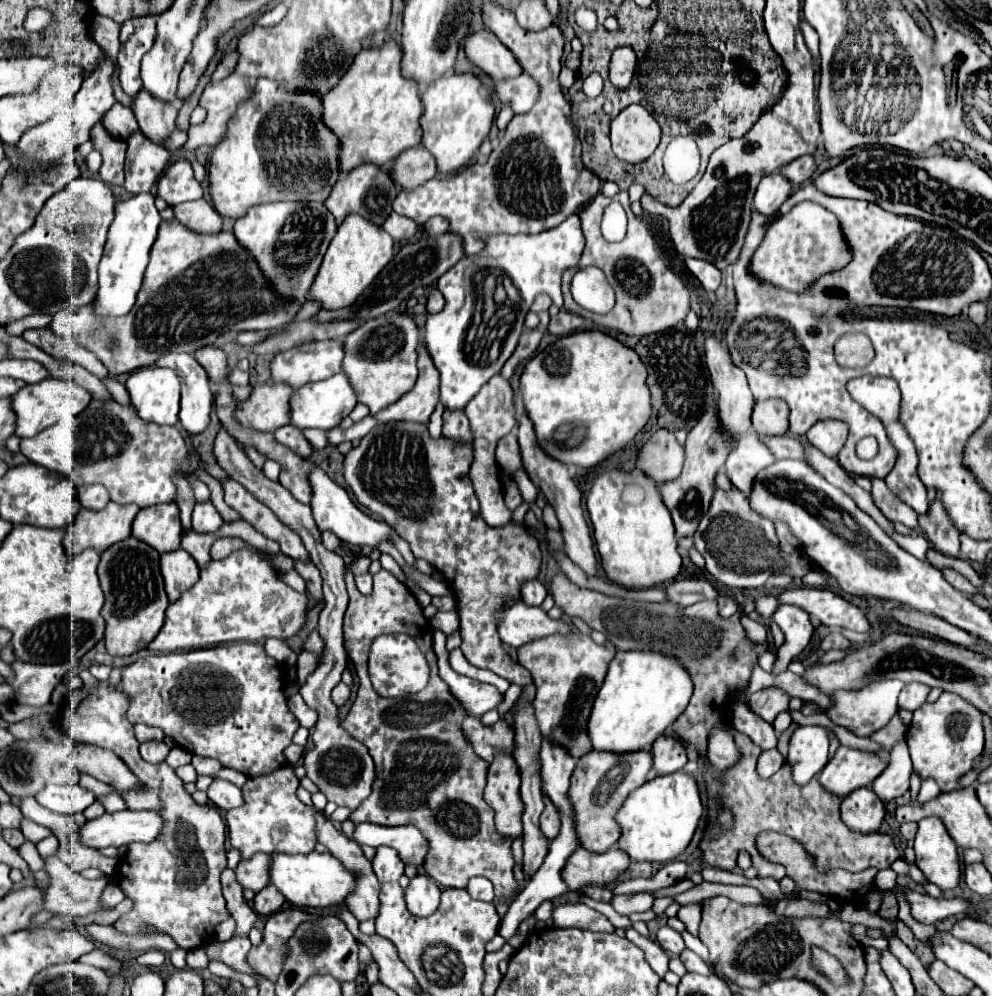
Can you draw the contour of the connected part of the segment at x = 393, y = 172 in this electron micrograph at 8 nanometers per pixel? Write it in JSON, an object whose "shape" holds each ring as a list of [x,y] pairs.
{"shape":[[[414,147],[396,157],[390,167],[390,177],[404,191],[412,191],[436,175],[434,157],[424,147]]]}

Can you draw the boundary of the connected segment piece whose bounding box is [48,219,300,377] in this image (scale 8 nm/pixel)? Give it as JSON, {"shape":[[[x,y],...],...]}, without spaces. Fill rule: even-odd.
{"shape":[[[170,219],[160,223],[144,283],[130,313],[96,319],[90,303],[54,313],[48,327],[54,335],[92,351],[110,375],[116,377],[140,367],[150,367],[166,353],[194,353],[212,345],[224,331],[280,329],[298,309],[300,305],[278,299],[278,295],[266,287],[266,277],[250,253],[240,247],[232,231],[198,235],[182,229],[176,219]],[[110,337],[116,339],[116,349],[112,351],[106,343]]]}

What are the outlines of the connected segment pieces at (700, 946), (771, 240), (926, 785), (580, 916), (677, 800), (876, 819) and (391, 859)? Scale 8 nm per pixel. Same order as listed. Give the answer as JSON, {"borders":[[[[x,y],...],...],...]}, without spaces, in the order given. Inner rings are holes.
{"borders":[[[[683,931],[681,933],[684,942],[685,942],[685,946],[694,951],[695,953],[697,953],[698,955],[700,955],[702,957],[702,959],[708,964],[708,966],[710,967],[711,971],[713,974],[716,974],[716,971],[714,970],[710,960],[709,960],[709,952],[707,947],[700,941],[699,938],[694,937],[693,935],[691,935],[688,931]]],[[[802,201],[790,213],[780,215],[770,223],[764,241],[758,245],[752,257],[750,271],[764,283],[792,293],[802,293],[822,275],[840,271],[850,261],[852,249],[842,233],[838,217],[812,201]]],[[[924,779],[922,785],[920,785],[920,793],[918,793],[916,801],[924,803],[924,801],[928,801],[928,799],[934,799],[938,793],[940,793],[940,789],[938,789],[938,785],[934,783],[934,779]]],[[[566,903],[558,905],[552,915],[556,927],[578,927],[586,931],[602,931],[602,933],[614,933],[616,927],[598,911],[590,909],[584,903]]],[[[676,771],[656,777],[638,787],[638,791],[632,791],[622,809],[616,813],[616,823],[620,825],[618,847],[620,851],[628,853],[632,861],[666,863],[676,859],[692,841],[702,813],[704,807],[700,803],[698,785],[690,775]]],[[[862,787],[862,791],[854,791],[850,797],[842,801],[840,807],[840,817],[844,825],[856,833],[878,831],[884,815],[886,809],[870,787]]],[[[378,847],[376,855],[372,859],[372,869],[378,875],[380,883],[398,881],[400,875],[404,873],[404,861],[400,859],[398,851],[394,851],[390,847]]]]}

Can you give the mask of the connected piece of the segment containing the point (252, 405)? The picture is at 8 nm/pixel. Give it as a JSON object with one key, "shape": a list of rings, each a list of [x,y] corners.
{"shape":[[[276,383],[258,385],[254,395],[236,407],[234,417],[242,427],[274,433],[278,427],[290,423],[290,415],[286,415],[286,411],[290,411],[288,399],[292,391],[294,389],[278,387]]]}

